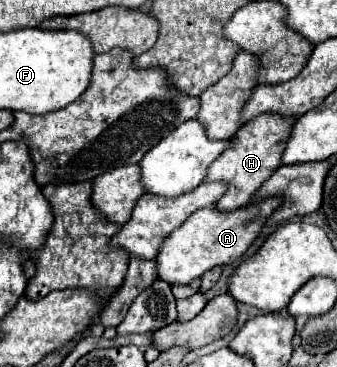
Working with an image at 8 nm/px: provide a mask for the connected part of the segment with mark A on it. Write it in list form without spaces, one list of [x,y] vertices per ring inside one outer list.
[[[267,198],[259,204],[247,204],[243,208],[221,212],[211,208],[201,208],[187,222],[177,228],[161,246],[157,260],[157,276],[169,284],[189,284],[195,278],[201,278],[203,272],[215,266],[227,266],[237,262],[251,244],[259,238],[267,218],[281,206],[281,198]]]

